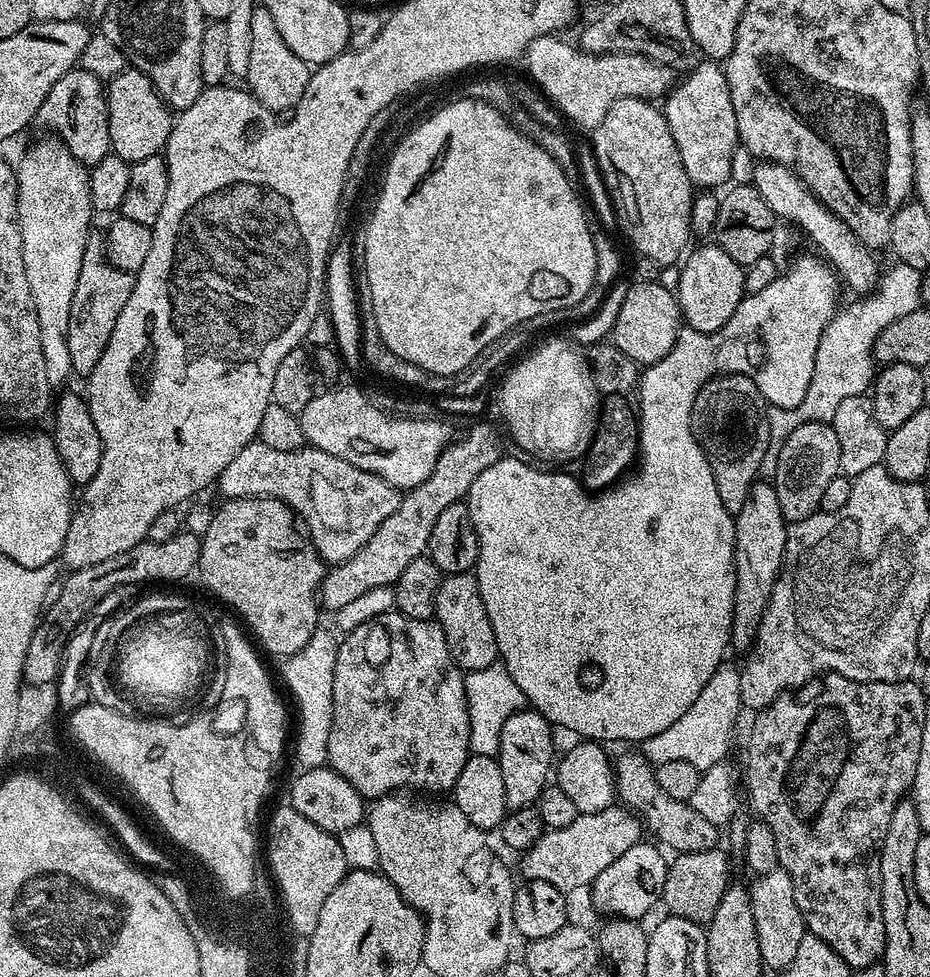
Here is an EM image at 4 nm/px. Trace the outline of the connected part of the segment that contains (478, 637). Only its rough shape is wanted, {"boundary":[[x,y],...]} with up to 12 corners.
{"boundary":[[472,572],[441,579],[434,619],[465,673],[497,663]]}

